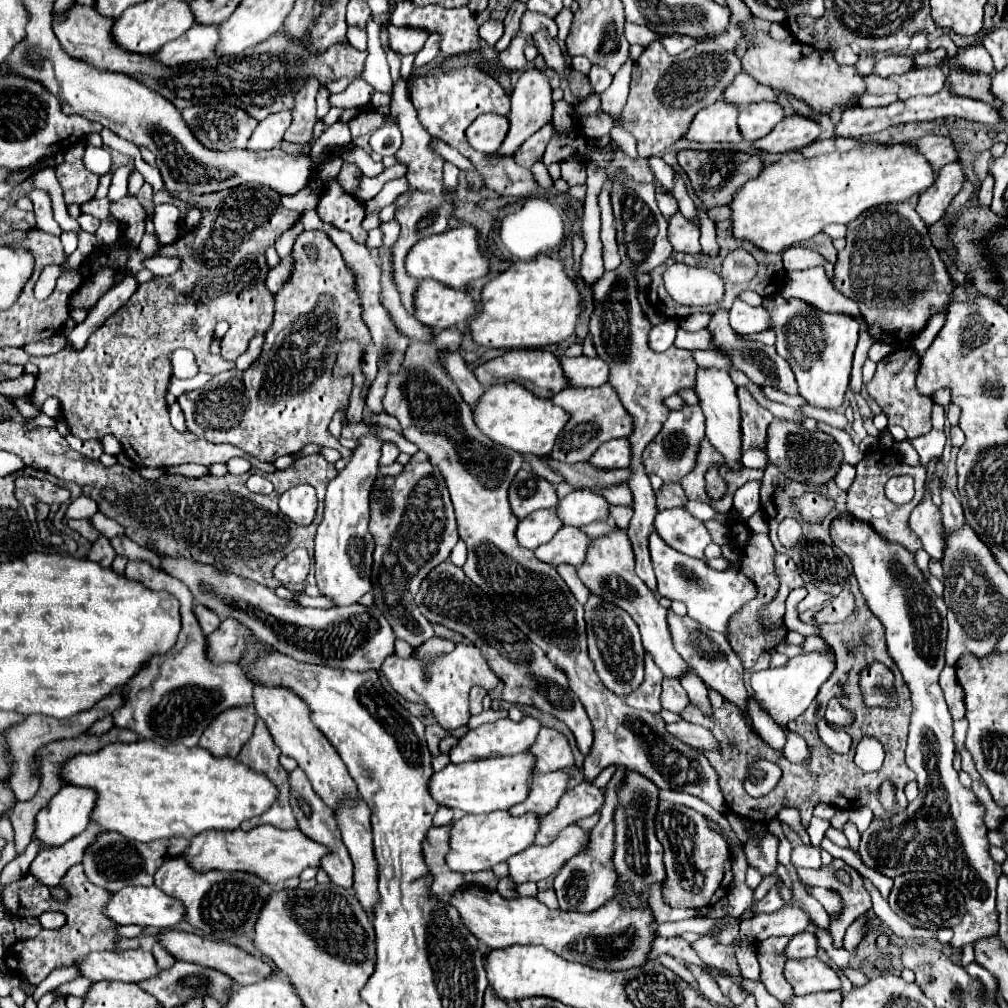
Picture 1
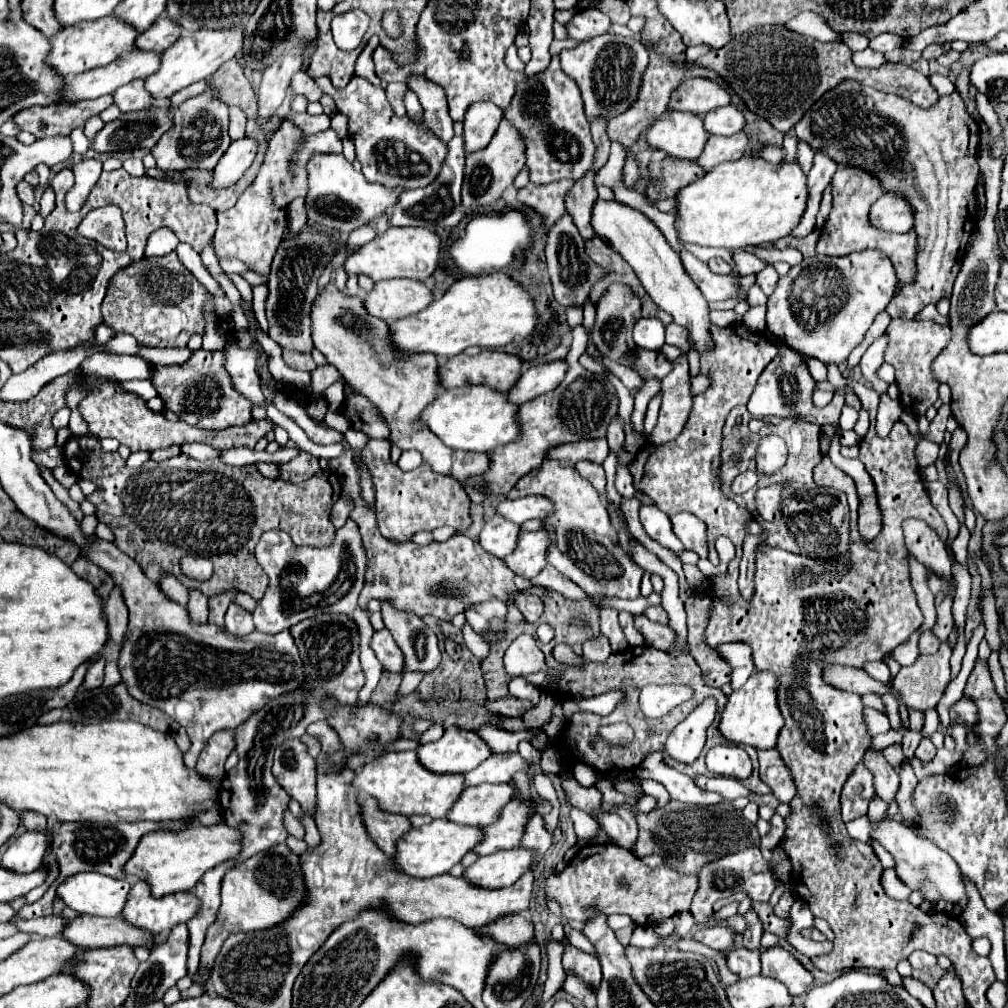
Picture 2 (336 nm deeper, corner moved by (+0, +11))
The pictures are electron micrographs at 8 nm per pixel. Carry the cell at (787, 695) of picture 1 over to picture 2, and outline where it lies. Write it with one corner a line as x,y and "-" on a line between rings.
759,671
749,677
749,681
729,695
725,711
721,715
719,731
737,745
751,745
755,749
771,749
777,743
777,737
783,729
783,717
777,705
777,687
779,679
775,673

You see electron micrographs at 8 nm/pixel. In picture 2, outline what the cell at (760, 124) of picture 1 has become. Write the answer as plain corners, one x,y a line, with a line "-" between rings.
725,105
705,113
703,125
711,135
733,135
745,127
745,117
735,105

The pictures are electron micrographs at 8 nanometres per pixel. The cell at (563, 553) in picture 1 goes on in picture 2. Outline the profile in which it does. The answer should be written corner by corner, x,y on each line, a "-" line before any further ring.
547,531
523,533
519,537
517,549
503,561
513,573
533,579
537,573
541,573
541,569
547,567
547,549
551,547
551,543
553,539

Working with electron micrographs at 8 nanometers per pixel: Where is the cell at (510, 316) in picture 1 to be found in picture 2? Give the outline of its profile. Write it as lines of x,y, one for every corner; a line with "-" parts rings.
503,271
489,275
467,275
455,281
447,293
425,311
391,323
393,343
407,353
429,351
441,357
459,355
471,345
497,349
515,337
531,337
537,329
537,309
525,287

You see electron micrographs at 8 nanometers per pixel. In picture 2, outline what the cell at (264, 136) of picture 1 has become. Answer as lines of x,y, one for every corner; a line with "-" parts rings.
241,137
237,141
231,141
229,149
221,157
221,161
215,167
215,183
213,187
229,187
233,185
253,163
257,155
257,139
253,137

